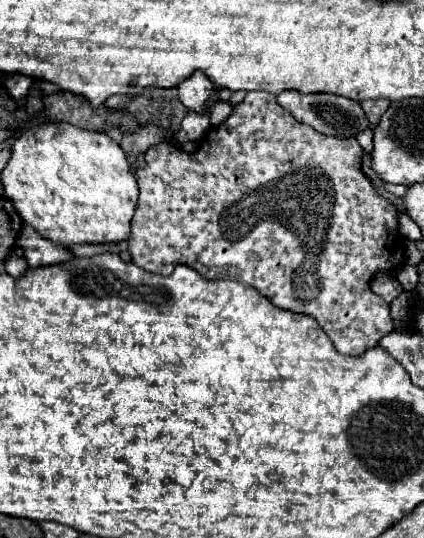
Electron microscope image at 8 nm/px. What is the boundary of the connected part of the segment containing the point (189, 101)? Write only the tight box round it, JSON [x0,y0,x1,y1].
[177,71,215,115]

